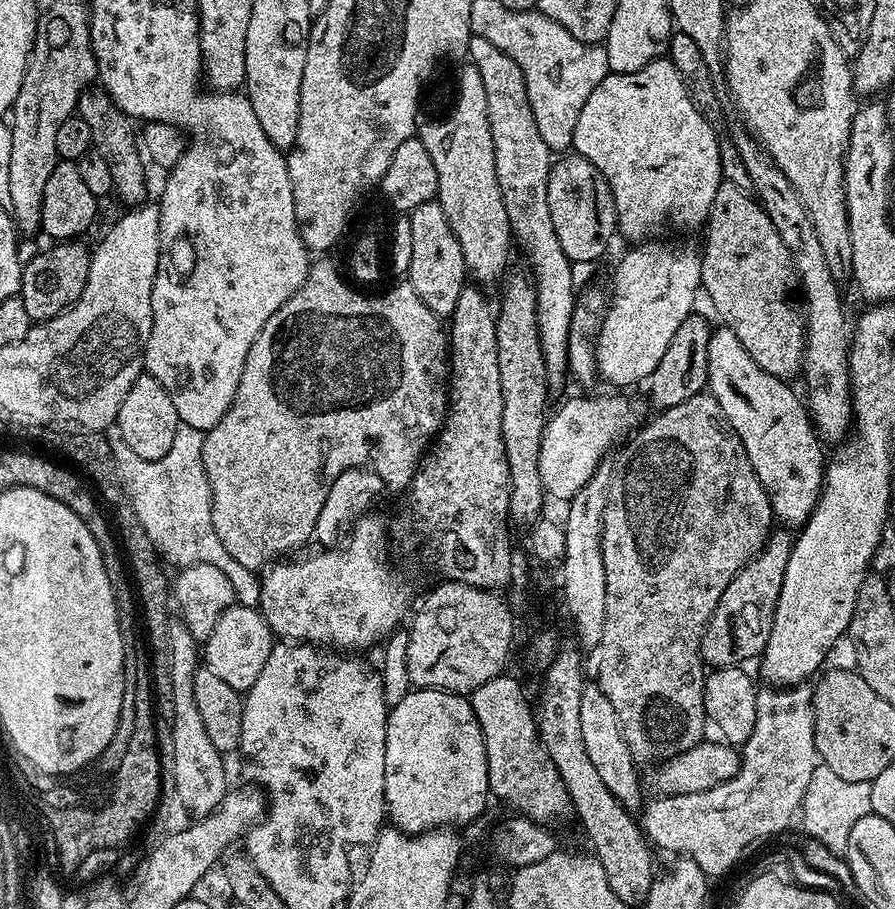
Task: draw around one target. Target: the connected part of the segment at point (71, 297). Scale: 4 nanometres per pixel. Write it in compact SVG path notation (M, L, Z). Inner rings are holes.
M56 242L45 252L40 252L32 261L25 263L20 277L19 296L24 299L26 314L33 322L49 320L70 307L82 294L92 261L89 249L80 242Z

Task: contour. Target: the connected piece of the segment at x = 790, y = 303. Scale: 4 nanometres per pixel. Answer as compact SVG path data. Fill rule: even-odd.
M722 182L708 212L707 228L700 257L700 282L703 295L712 299L712 308L720 315L719 323L736 335L738 342L746 346L746 354L750 354L762 370L781 378L789 378L795 372L797 375L804 362L806 325L801 305L797 297L796 300L792 297L792 291L795 293L798 288L796 267L786 246L782 246L782 238L778 238L778 230L774 230L774 222L770 222L759 200L738 186Z

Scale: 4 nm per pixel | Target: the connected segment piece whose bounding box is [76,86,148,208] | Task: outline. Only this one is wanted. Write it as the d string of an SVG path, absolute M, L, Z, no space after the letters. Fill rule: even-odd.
M89 86L80 92L76 99L76 114L86 122L90 129L93 151L101 154L106 164L110 166L113 193L117 195L128 208L136 208L146 201L148 184L146 182L146 165L143 153L139 147L136 128L132 126L131 117L125 115L120 107L113 102L107 91L99 86Z

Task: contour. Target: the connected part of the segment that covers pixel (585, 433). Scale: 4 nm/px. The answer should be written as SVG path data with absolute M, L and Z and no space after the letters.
M616 395L620 396L576 396L545 419L542 450L538 450L538 472L542 474L545 493L551 499L553 496L561 502L572 500L605 463L607 456L604 455L641 423L639 406L627 400L624 397L627 395Z

